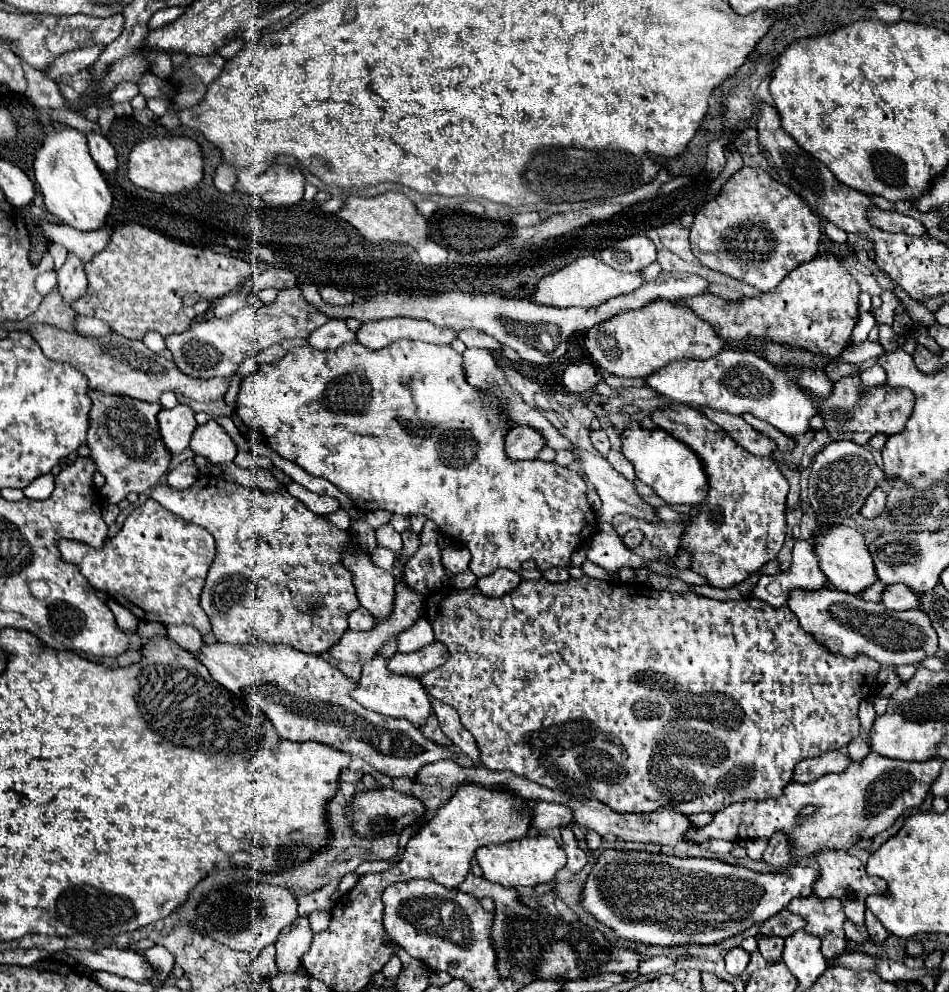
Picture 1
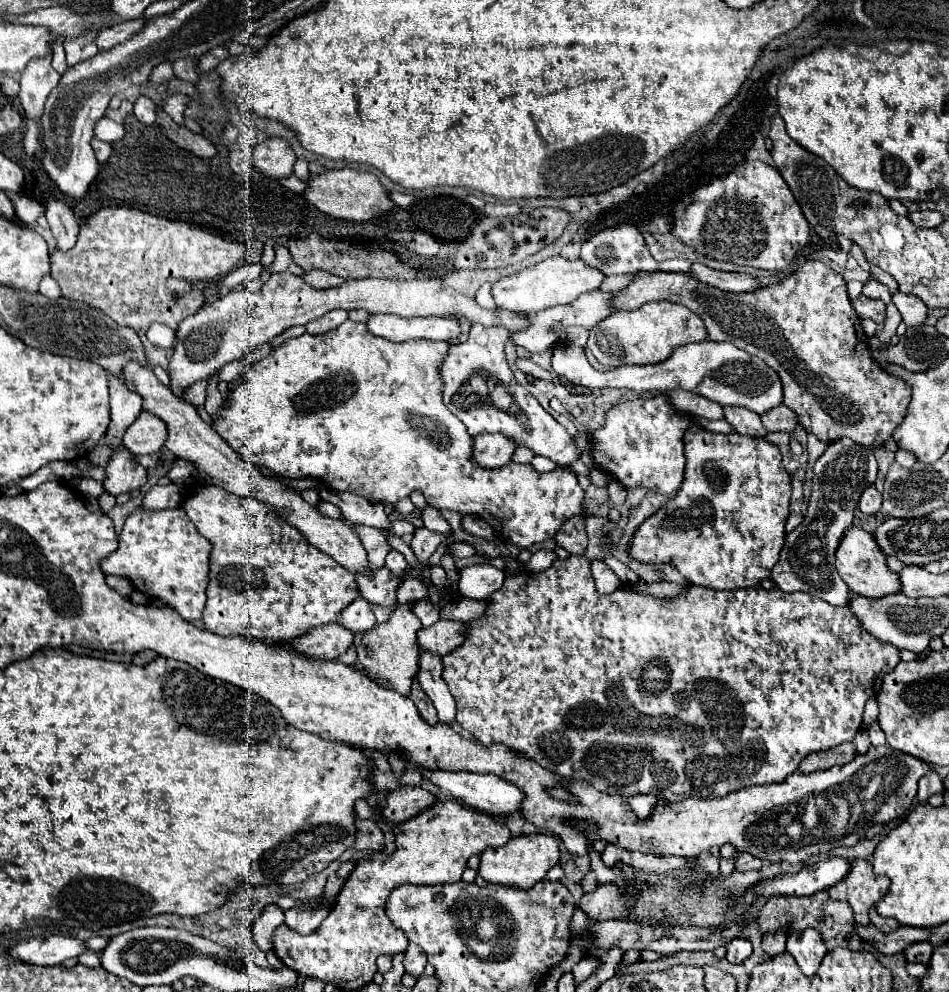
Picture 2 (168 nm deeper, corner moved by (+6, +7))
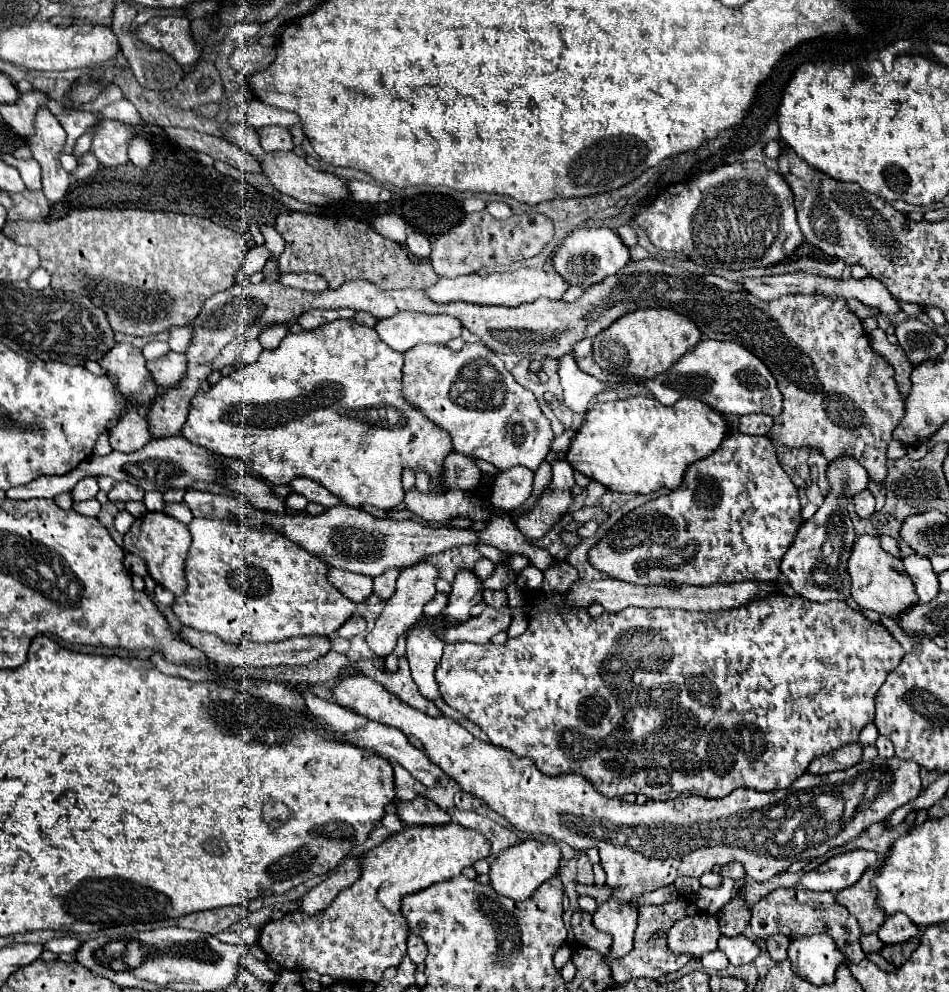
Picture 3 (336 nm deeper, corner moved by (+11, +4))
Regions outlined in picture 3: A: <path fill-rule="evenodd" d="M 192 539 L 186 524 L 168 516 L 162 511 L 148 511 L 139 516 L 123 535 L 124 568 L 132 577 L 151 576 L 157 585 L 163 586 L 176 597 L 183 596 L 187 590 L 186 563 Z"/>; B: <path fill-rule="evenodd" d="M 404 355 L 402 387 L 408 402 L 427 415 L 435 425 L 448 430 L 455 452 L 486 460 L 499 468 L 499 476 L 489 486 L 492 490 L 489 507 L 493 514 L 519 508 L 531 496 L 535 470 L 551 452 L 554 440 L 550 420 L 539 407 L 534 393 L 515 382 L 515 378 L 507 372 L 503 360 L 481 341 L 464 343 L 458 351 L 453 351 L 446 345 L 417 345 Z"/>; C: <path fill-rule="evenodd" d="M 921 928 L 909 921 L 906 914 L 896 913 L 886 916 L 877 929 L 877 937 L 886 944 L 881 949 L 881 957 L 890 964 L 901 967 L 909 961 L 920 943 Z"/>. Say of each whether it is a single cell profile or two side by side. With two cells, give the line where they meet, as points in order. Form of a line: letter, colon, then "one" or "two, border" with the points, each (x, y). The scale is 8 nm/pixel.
A: two, border (126, 553), (133, 553), (140, 557), (144, 561), (148, 573)
B: two, border (500, 471), (517, 464), (526, 466), (534, 471)
C: two, border (918, 936), (902, 942), (886, 945)

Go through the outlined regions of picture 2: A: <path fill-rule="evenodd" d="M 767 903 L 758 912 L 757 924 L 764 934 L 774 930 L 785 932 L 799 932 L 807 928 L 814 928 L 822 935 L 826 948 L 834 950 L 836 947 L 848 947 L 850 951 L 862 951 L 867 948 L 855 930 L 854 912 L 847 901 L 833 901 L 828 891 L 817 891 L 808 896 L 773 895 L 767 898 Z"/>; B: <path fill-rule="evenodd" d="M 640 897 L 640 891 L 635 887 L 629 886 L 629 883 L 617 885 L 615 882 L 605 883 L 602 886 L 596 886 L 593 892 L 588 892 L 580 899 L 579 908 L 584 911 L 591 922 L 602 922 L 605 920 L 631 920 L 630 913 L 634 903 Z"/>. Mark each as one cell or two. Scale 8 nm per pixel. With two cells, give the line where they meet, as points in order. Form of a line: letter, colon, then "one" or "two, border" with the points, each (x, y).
A: one
B: one

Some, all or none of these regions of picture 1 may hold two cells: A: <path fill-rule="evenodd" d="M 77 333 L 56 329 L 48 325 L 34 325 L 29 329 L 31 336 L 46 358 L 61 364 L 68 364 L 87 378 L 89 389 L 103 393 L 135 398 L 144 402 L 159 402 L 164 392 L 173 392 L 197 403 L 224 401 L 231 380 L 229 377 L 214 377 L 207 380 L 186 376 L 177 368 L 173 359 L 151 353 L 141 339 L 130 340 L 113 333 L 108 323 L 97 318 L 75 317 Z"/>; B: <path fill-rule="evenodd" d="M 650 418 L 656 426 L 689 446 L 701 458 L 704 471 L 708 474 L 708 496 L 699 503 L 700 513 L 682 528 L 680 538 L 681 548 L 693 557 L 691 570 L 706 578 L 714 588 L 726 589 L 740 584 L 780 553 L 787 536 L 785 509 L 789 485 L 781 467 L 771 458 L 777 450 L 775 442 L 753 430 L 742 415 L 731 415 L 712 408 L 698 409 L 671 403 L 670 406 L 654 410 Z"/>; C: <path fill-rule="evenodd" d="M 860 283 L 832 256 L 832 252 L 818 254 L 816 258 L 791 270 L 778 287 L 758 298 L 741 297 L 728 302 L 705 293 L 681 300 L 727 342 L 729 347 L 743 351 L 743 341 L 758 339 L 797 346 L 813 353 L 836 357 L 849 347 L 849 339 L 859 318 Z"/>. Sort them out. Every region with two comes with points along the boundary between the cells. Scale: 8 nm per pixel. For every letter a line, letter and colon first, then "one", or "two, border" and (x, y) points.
A: two, border (77, 333), (93, 337), (113, 334)
B: two, border (701, 409), (709, 419), (719, 425), (747, 451), (759, 457), (770, 457)
C: one

